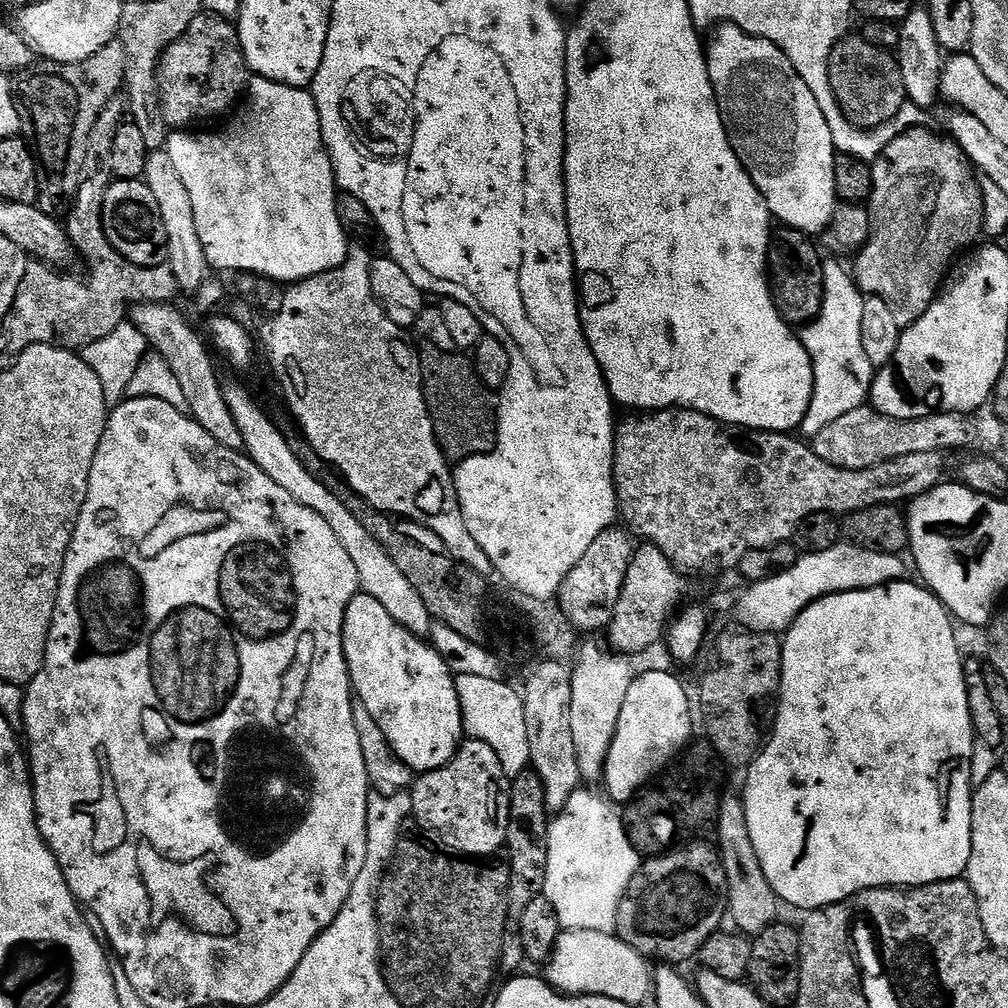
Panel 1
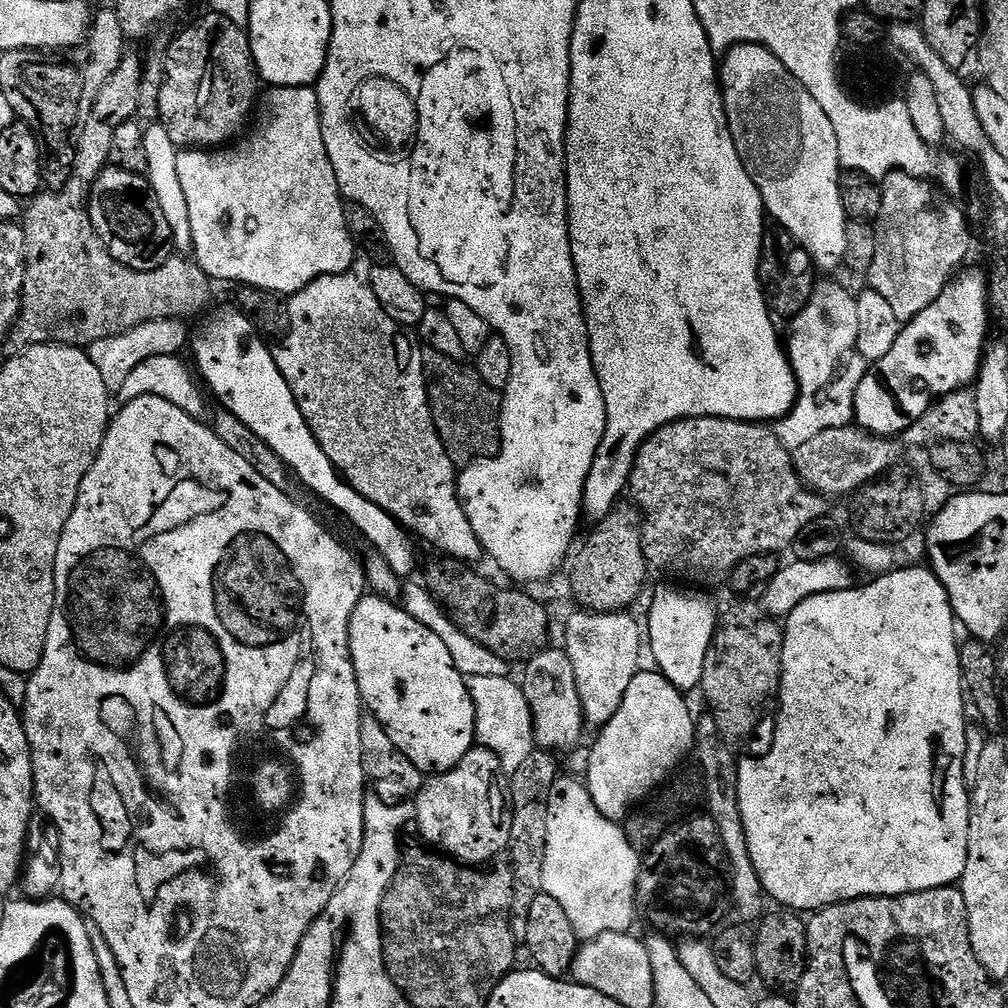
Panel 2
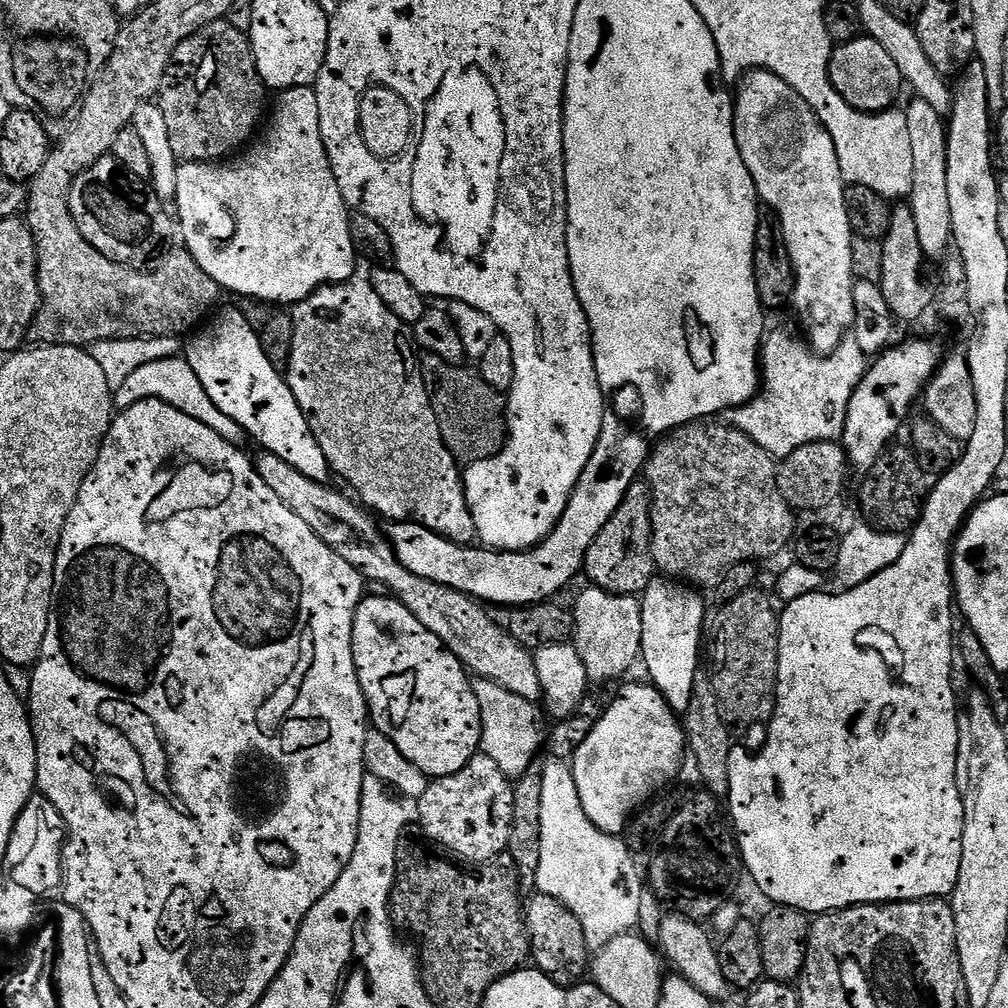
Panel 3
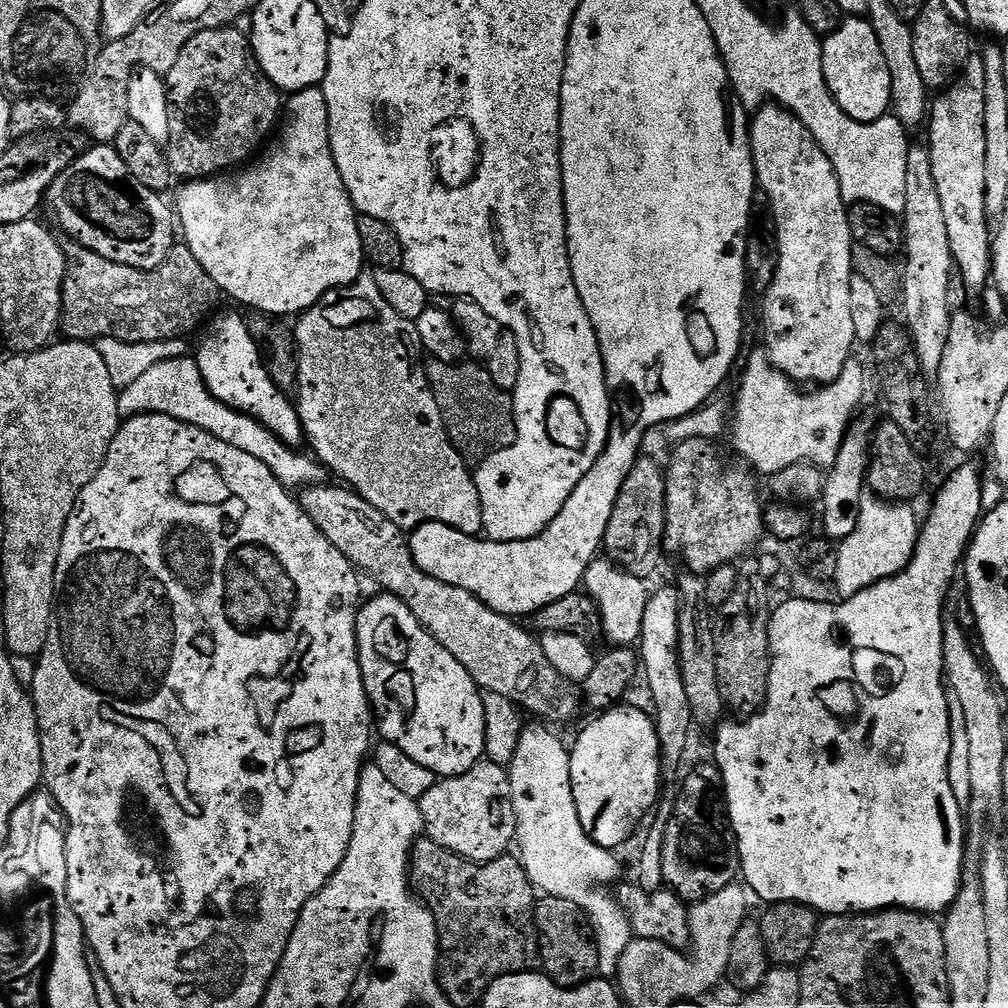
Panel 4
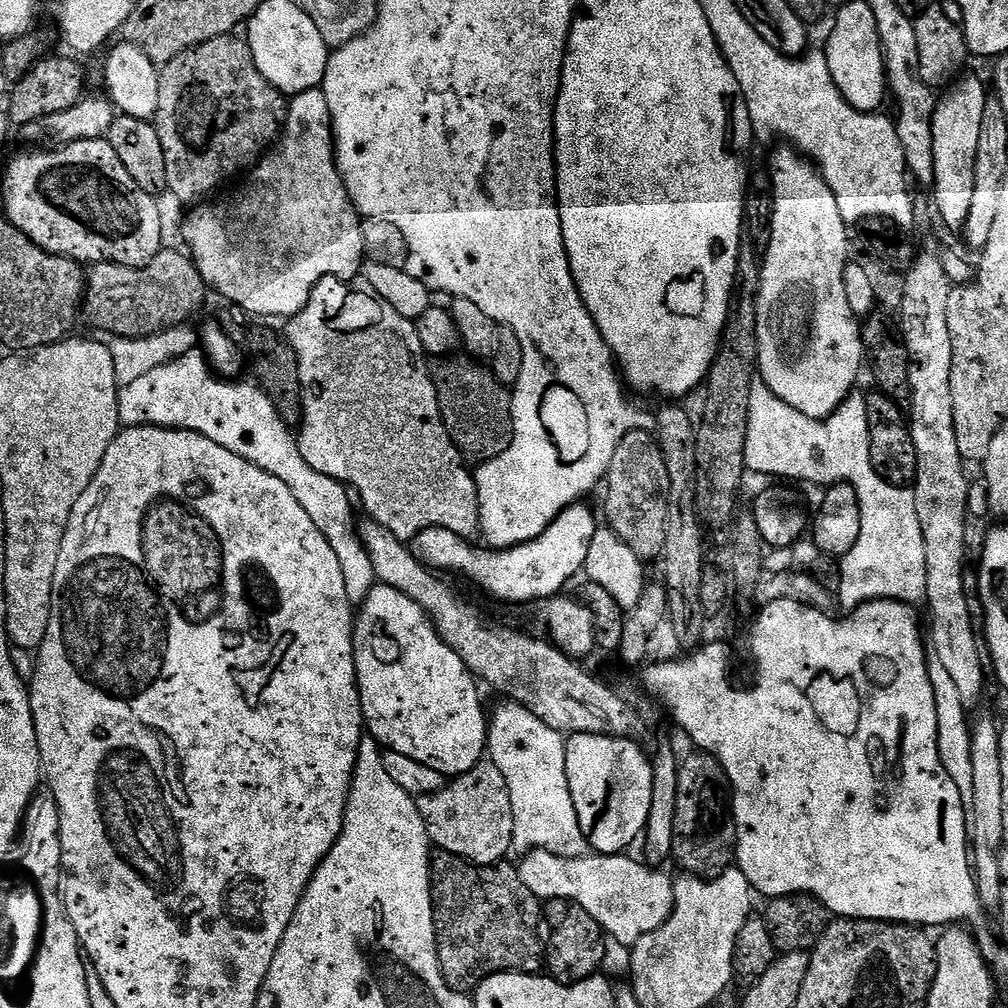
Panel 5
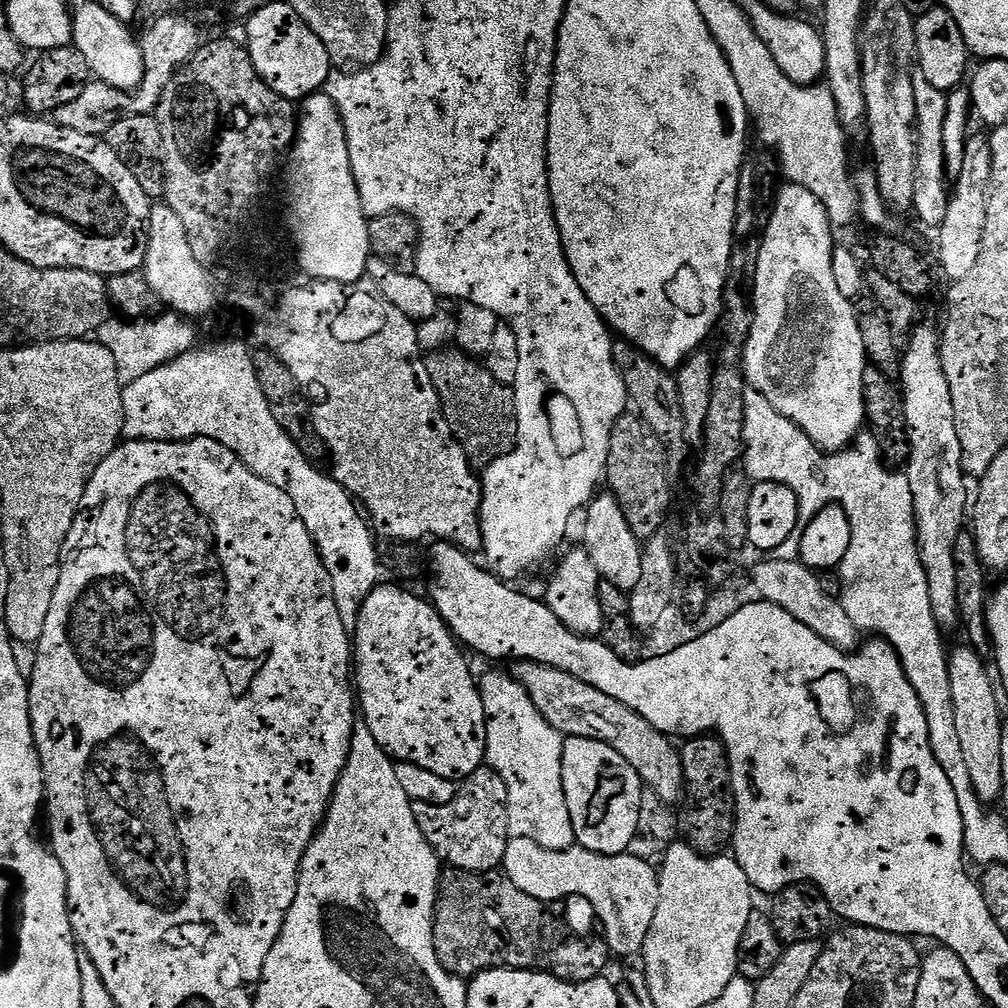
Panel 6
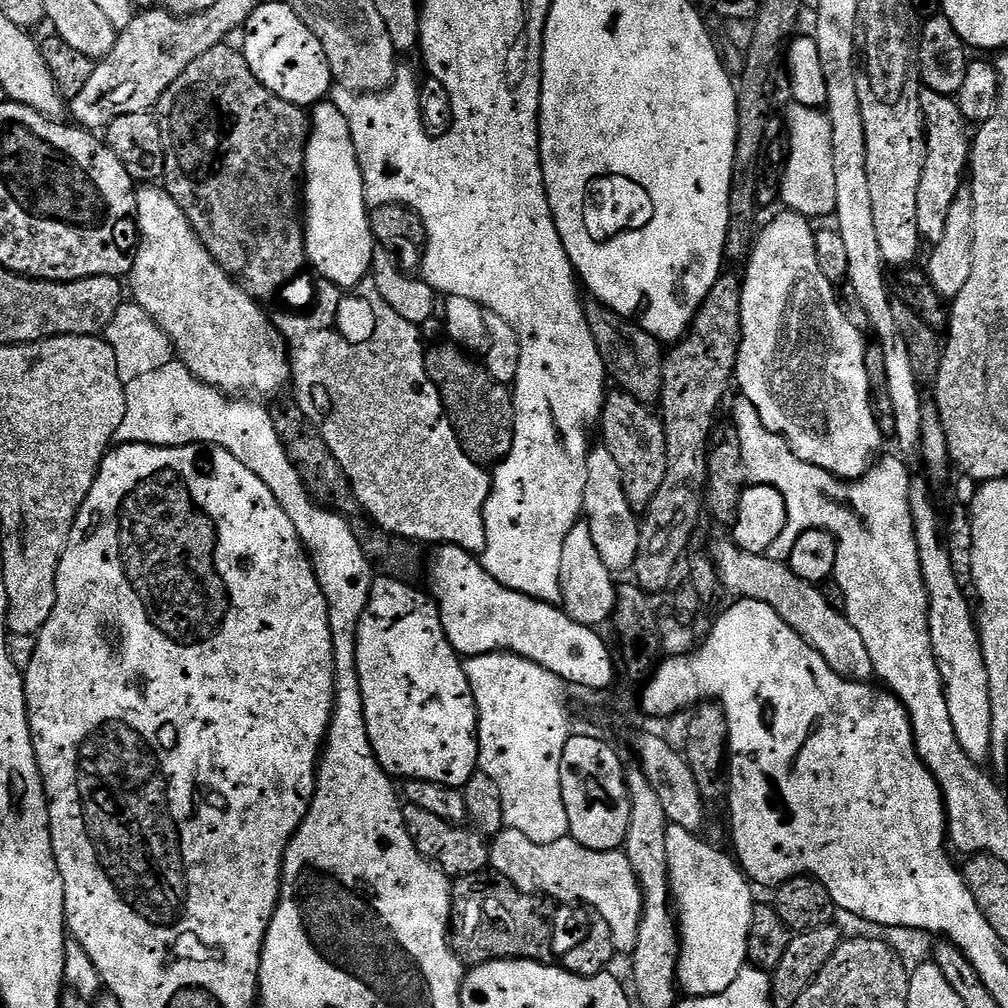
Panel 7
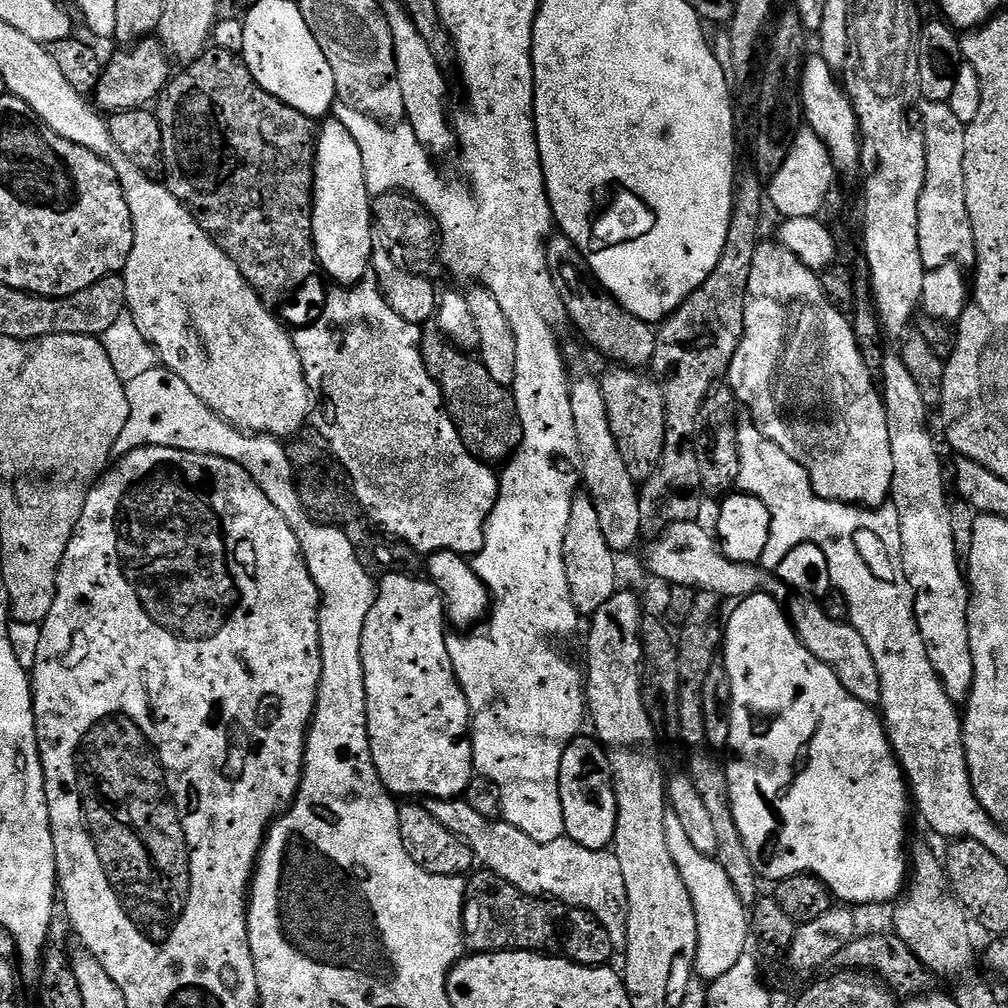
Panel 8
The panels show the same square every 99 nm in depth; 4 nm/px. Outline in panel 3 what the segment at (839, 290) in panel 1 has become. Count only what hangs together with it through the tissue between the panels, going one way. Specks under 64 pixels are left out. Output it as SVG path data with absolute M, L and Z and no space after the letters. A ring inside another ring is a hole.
M776 328L773 332L771 329L765 335L759 359L762 383L748 403L730 412L732 427L749 436L773 458L794 454L798 446L810 442L839 441L844 434L850 398L866 371L862 346L858 346L851 334L827 354L813 352L797 336L788 328Z

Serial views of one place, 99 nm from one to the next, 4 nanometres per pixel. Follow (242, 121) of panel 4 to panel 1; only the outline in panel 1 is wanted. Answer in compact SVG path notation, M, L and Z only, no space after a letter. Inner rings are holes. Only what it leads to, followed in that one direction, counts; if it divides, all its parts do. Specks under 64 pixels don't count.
M202 14L190 22L186 34L175 40L160 60L162 118L166 118L169 129L188 130L223 112L231 113L245 95L249 79L237 25L221 16Z

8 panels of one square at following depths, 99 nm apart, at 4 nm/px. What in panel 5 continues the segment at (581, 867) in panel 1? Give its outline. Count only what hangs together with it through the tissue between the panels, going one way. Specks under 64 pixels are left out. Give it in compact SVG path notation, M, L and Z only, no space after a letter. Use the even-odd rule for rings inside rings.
M500 702L496 713L491 713L488 725L487 755L498 770L502 770L502 778L506 778L506 786L510 790L510 806L514 810L513 849L520 854L533 850L546 850L562 858L578 858L589 851L588 838L580 829L578 814L574 810L574 798L570 798L570 786L566 778L566 740L559 732L548 728L530 710L520 704Z

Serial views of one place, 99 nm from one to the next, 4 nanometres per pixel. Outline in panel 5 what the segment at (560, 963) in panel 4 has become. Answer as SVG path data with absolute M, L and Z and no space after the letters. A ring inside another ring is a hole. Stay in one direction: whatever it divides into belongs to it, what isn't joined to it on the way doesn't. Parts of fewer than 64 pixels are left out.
M570 900L547 901L542 908L542 920L547 931L548 928L552 931L546 936L546 968L553 980L571 986L601 971L606 933L580 904L573 904Z

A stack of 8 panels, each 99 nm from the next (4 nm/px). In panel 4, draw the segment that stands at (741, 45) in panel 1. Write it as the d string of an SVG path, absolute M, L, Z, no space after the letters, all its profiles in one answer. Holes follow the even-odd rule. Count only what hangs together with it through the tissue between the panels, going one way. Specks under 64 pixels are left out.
M775 102L765 103L751 117L748 137L752 143L752 161L756 167L756 183L759 191L761 193L765 192L768 195L768 200L772 203L772 212L776 215L776 233L774 233L774 239L776 242L776 253L780 255L774 282L762 296L762 300L764 300L765 344L763 344L763 347L766 349L772 365L779 368L780 371L785 372L789 380L799 382L804 386L831 384L833 380L838 378L838 374L842 372L849 360L853 359L854 352L852 352L852 347L857 347L858 344L856 335L854 334L854 321L852 315L850 315L850 278L854 274L852 270L852 245L854 241L852 239L852 231L848 225L848 208L846 207L844 197L840 194L840 183L836 177L836 171L830 162L830 158L826 158L822 146L818 146L814 134L810 134L810 130L806 130L803 122L792 112L781 108Z

